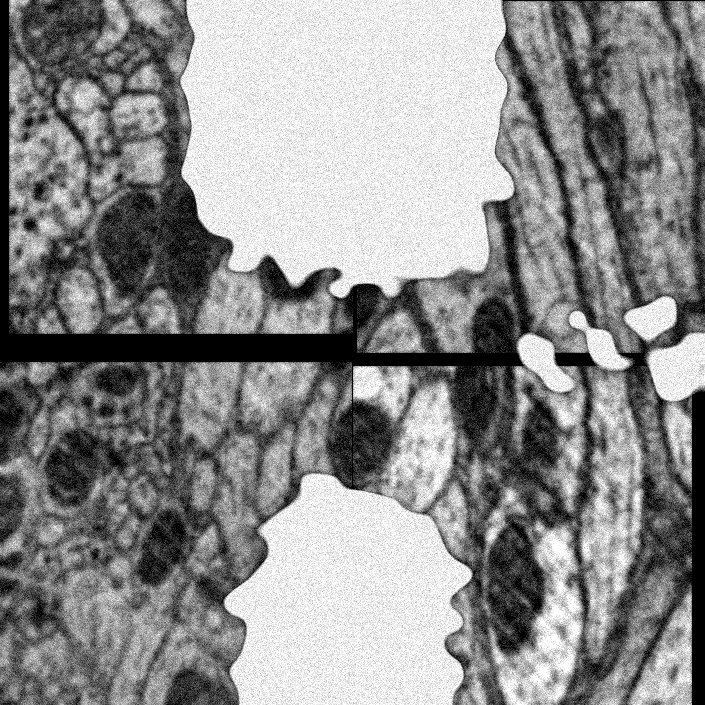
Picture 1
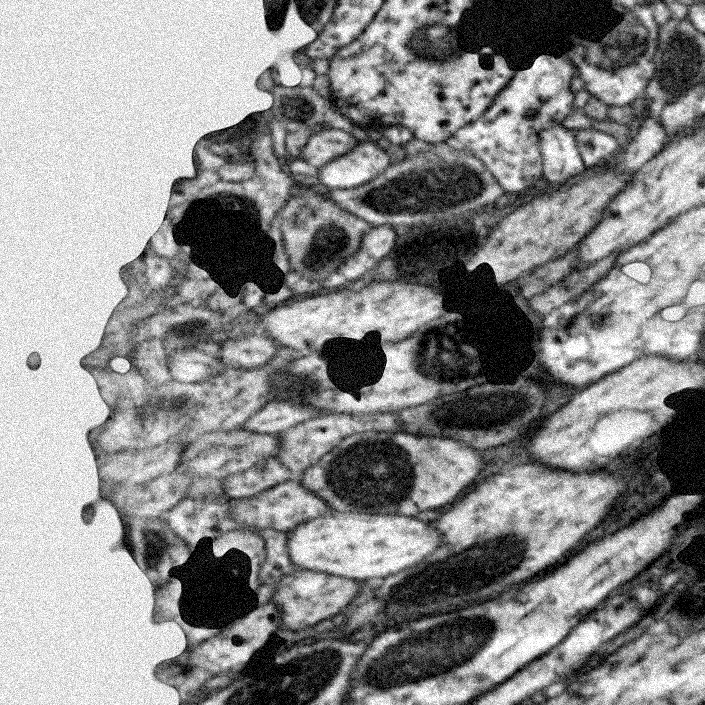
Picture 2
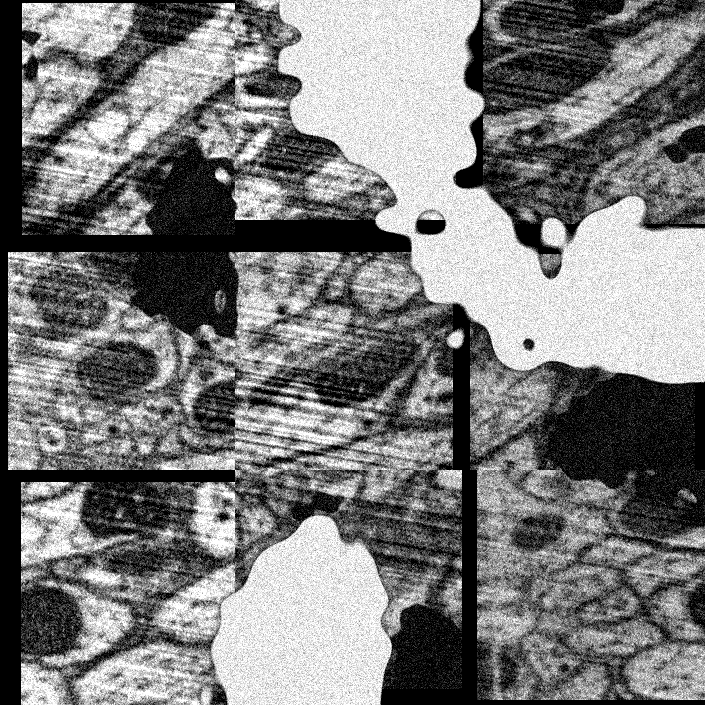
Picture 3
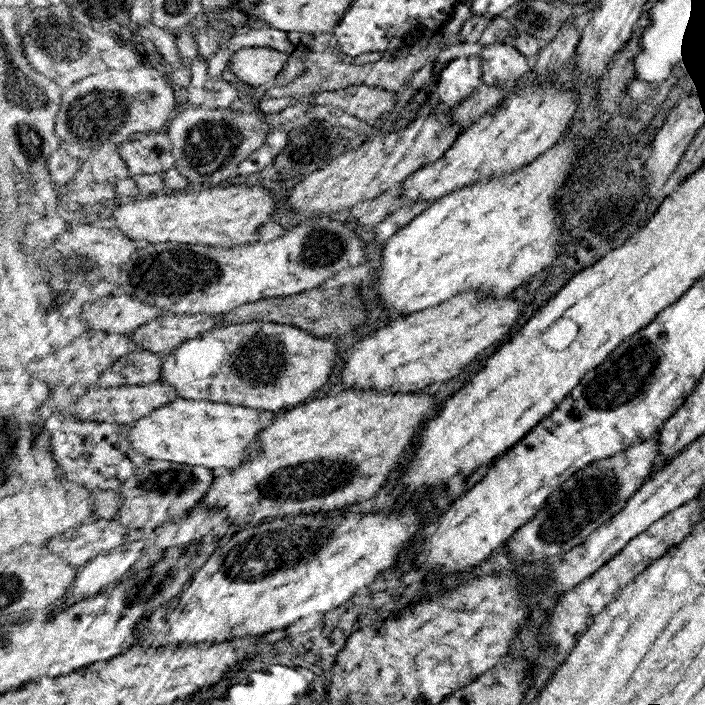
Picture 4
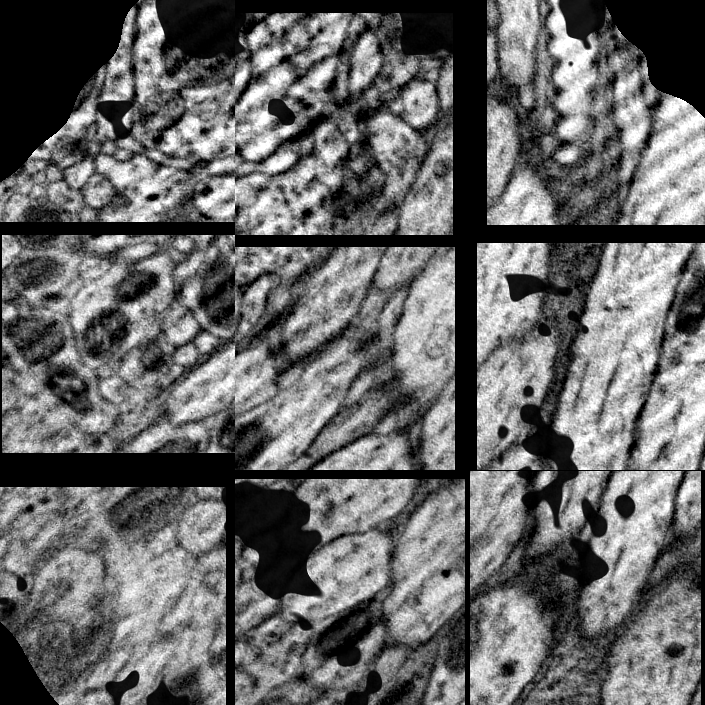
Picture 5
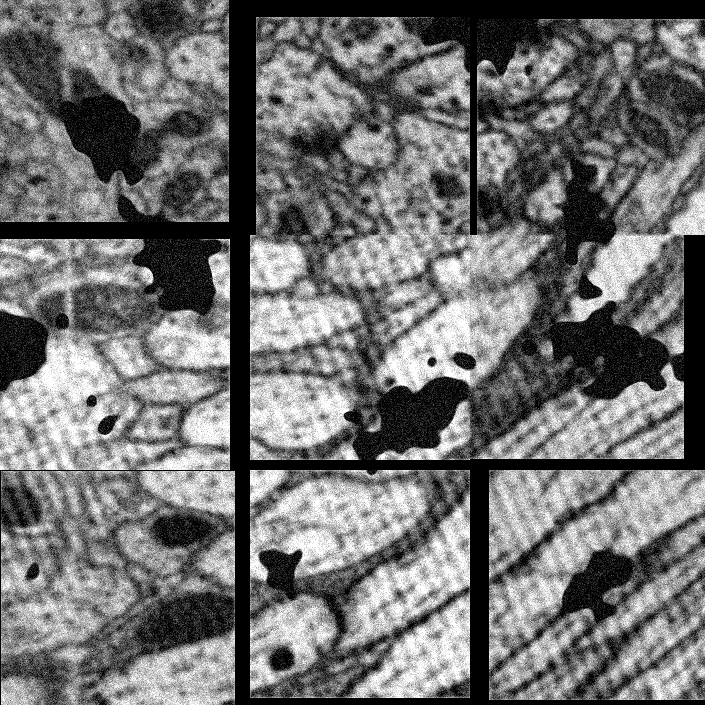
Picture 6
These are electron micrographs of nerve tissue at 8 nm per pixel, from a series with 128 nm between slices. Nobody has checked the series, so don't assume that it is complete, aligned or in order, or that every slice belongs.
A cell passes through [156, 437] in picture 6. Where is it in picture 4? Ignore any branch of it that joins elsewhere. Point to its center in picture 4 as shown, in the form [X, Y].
[141, 368]

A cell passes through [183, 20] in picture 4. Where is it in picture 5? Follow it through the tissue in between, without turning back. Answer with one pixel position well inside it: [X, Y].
[101, 192]

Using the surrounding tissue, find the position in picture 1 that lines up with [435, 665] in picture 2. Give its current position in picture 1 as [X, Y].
[555, 457]

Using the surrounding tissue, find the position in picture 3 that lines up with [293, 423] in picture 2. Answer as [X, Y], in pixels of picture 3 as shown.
[655, 549]

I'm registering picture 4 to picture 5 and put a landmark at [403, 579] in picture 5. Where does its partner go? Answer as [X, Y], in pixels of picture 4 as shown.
[230, 471]

